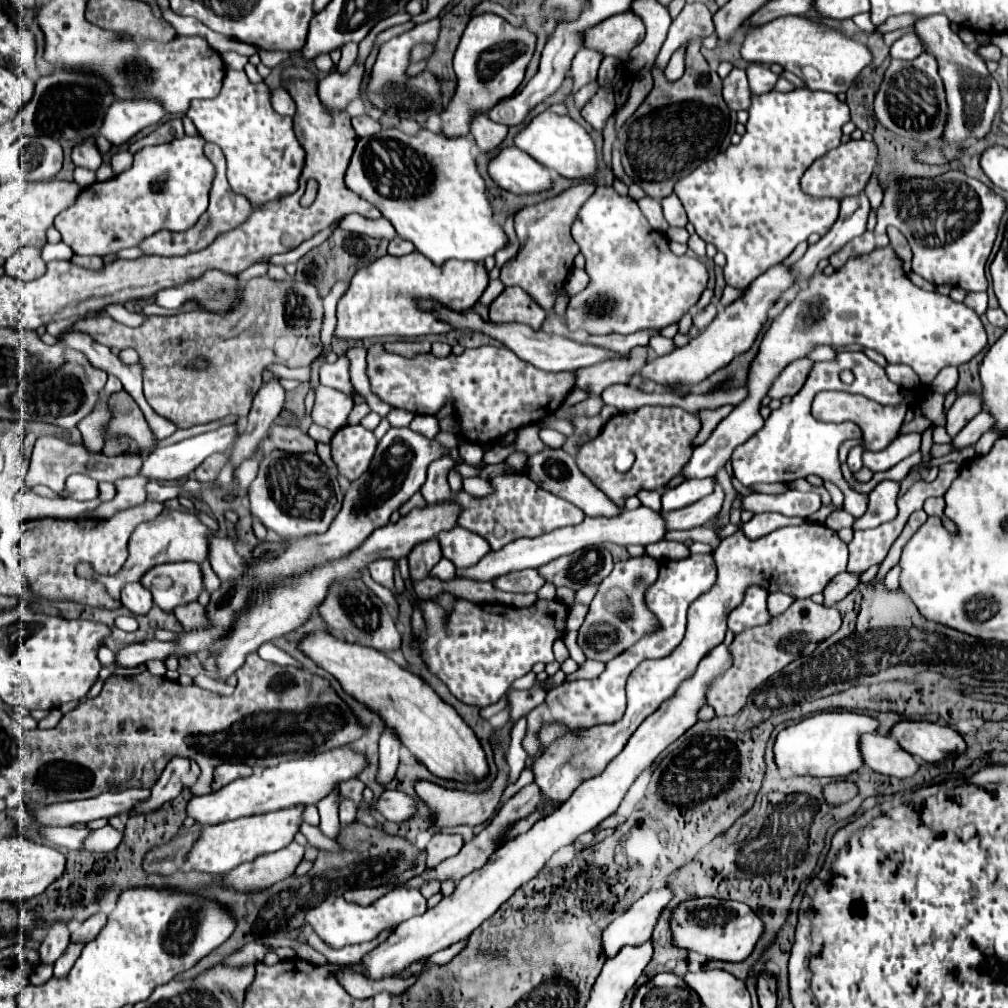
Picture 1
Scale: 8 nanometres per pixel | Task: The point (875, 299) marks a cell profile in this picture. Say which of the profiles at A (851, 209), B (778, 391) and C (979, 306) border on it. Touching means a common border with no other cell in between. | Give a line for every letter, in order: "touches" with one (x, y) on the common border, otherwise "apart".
A: touches (810, 277)
B: touches (782, 370)
C: touches (971, 308)

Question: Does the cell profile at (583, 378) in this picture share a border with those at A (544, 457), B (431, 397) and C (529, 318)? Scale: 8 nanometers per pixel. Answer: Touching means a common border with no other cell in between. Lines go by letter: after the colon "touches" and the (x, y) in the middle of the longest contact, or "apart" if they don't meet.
A: apart
B: touches (574, 380)
C: apart

